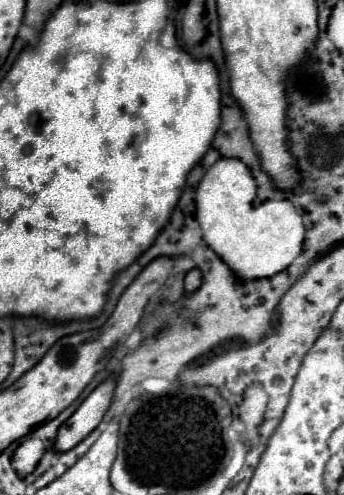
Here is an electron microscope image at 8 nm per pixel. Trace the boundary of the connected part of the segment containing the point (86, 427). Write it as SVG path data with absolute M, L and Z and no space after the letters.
M114 377L98 385L84 401L82 405L74 411L74 415L58 429L58 435L54 439L54 449L56 453L68 451L76 447L90 431L98 427L102 421L110 401L112 401L112 391L114 391Z

